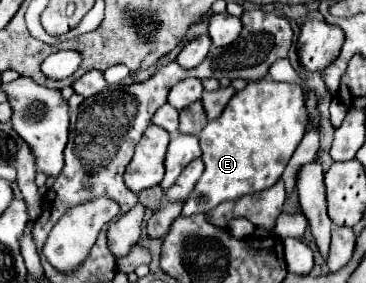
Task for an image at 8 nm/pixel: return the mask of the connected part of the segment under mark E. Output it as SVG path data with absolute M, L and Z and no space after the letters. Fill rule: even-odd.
M271 79L249 81L243 91L231 97L223 113L201 131L199 145L205 171L191 191L181 215L203 213L223 201L239 199L275 185L305 135L307 119L301 85L277 83Z

